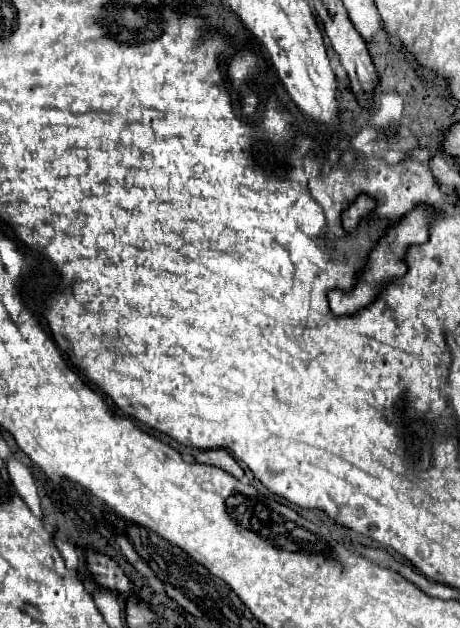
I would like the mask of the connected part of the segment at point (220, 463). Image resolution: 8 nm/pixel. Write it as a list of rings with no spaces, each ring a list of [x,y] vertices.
[[[225,449],[199,451],[195,457],[197,457],[197,463],[201,463],[201,465],[213,465],[213,467],[219,467],[219,469],[231,473],[231,475],[237,477],[237,479],[243,477],[243,469],[239,467],[239,463],[237,463]]]

